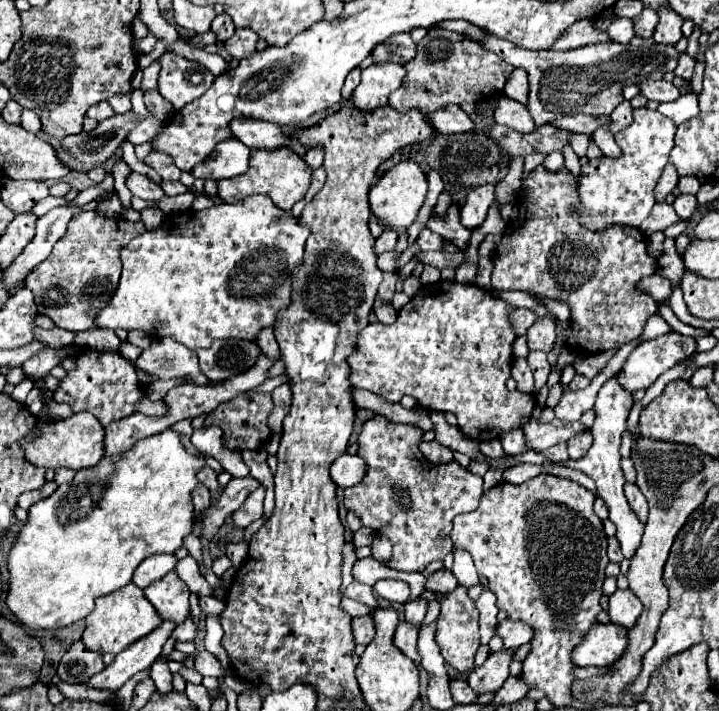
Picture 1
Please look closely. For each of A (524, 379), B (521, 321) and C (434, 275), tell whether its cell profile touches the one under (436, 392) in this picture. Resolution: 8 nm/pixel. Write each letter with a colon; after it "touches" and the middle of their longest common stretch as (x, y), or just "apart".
A: touches (511, 366)
B: touches (510, 323)
C: touches (432, 283)

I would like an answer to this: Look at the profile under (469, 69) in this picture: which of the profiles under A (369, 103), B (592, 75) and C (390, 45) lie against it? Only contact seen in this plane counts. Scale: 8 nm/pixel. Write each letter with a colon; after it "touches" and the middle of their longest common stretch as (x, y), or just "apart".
A: touches (400, 85)
B: touches (497, 55)
C: touches (414, 55)

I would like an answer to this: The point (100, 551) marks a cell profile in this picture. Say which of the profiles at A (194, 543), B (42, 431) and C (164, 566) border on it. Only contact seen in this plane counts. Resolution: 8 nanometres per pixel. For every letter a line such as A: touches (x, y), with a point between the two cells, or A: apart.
A: touches (184, 537)
B: touches (89, 466)
C: touches (147, 558)

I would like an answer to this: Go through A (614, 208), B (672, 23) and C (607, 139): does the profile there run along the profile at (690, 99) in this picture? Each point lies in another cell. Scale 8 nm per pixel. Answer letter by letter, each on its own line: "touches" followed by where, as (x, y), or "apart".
A: touches (667, 117)
B: apart
C: apart

